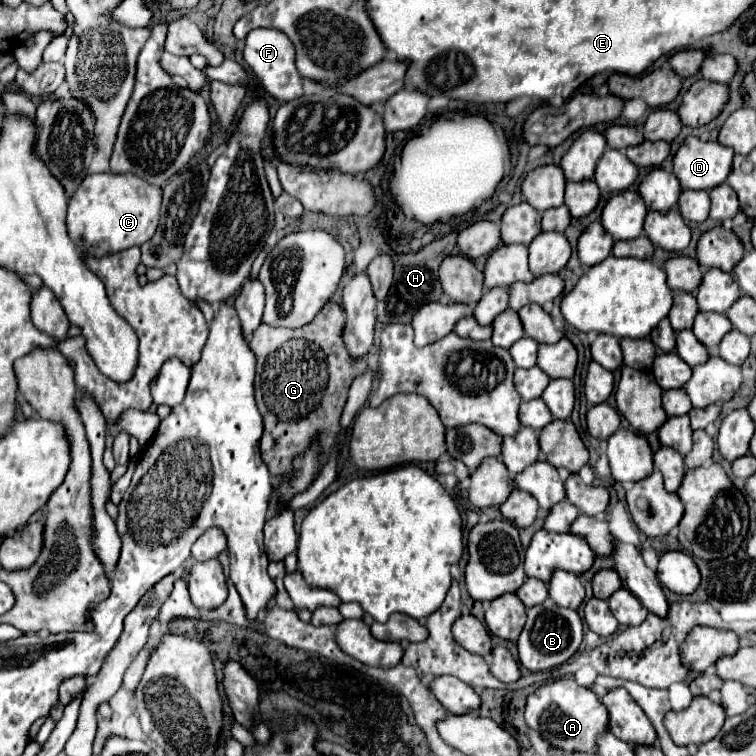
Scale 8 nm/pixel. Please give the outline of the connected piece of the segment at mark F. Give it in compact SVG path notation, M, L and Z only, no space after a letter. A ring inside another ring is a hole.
M255 28L255 30L251 30L245 38L243 60L249 64L249 68L255 72L255 76L261 80L263 88L271 96L275 96L279 100L293 100L293 98L303 94L301 76L295 68L295 48L283 32L279 32L275 28Z

